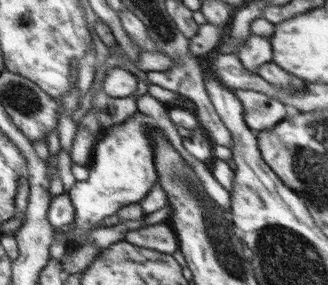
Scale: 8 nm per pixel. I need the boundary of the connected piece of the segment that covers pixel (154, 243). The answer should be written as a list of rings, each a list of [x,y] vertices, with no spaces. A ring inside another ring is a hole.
[[[169,222],[128,230],[125,239],[132,245],[144,246],[167,254],[172,254],[179,249],[179,241]]]

